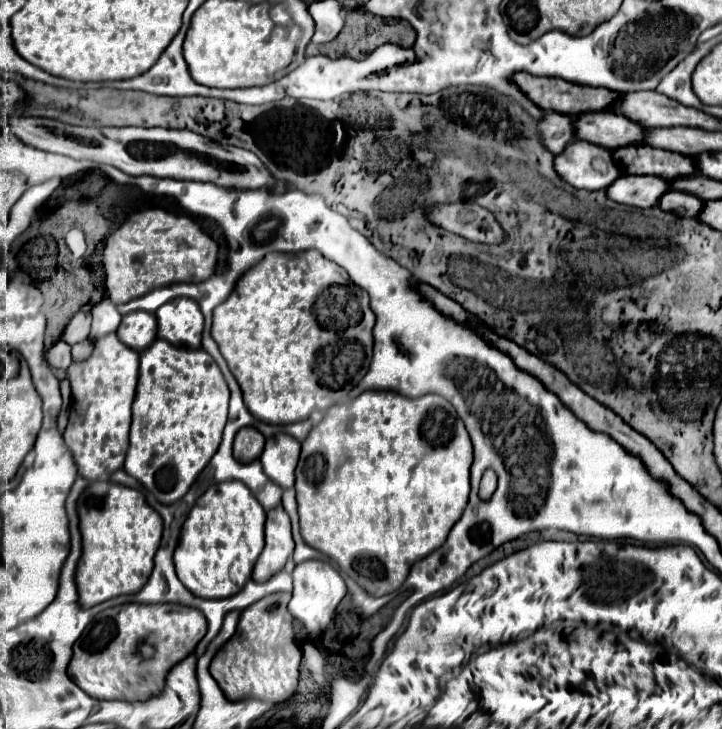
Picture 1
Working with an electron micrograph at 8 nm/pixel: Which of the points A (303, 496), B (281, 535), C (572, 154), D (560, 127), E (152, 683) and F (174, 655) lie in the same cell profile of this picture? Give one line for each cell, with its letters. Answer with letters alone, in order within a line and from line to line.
A
B
C
D
E F

